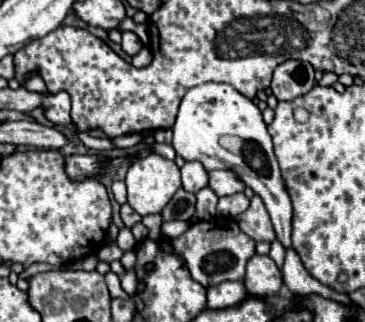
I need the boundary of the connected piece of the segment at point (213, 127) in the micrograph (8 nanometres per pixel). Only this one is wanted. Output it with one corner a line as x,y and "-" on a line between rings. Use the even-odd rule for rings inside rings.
206,82
194,86
180,102
172,132
172,146
176,154
182,154
184,160
196,160
206,170
232,170
246,186
250,186
254,194
262,198
272,218
276,238
284,248
290,248
292,202
284,190
284,180
280,178
280,168
272,150
272,138
262,120
262,112
250,98
240,94
232,84
224,82
-
222,136
232,136
232,150
220,144

